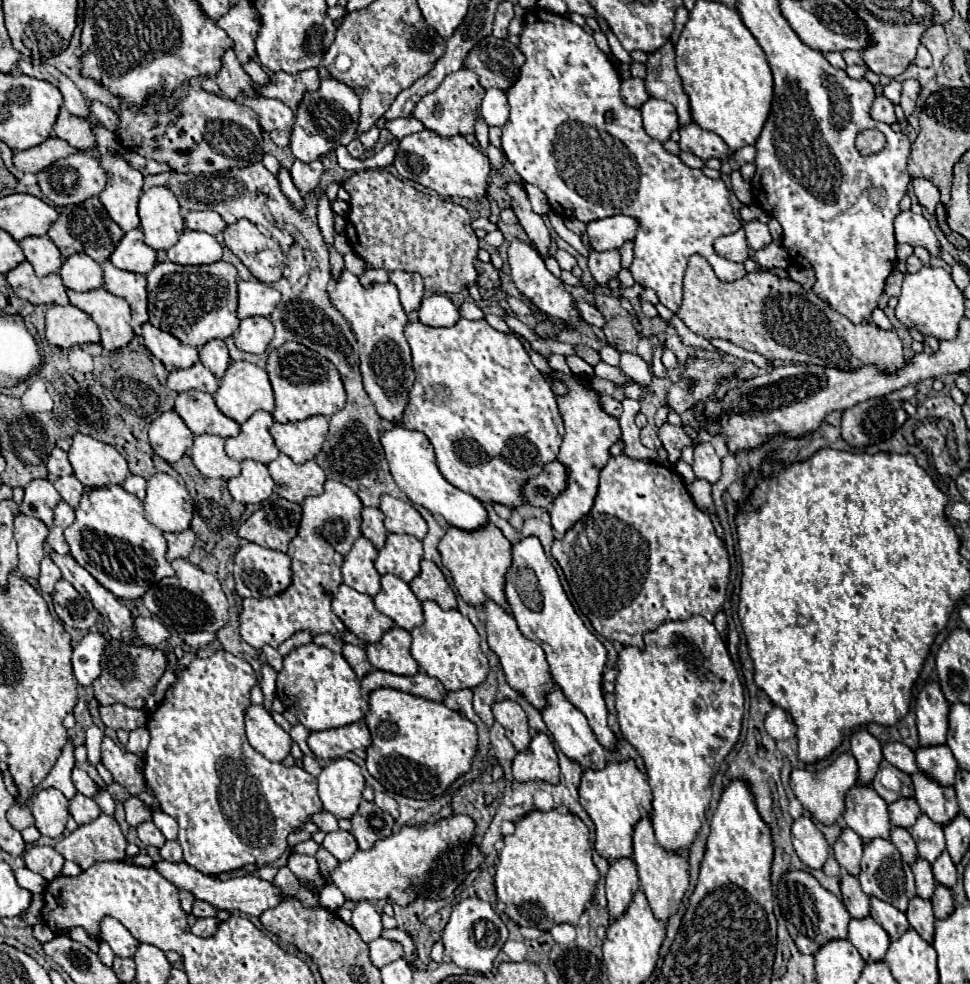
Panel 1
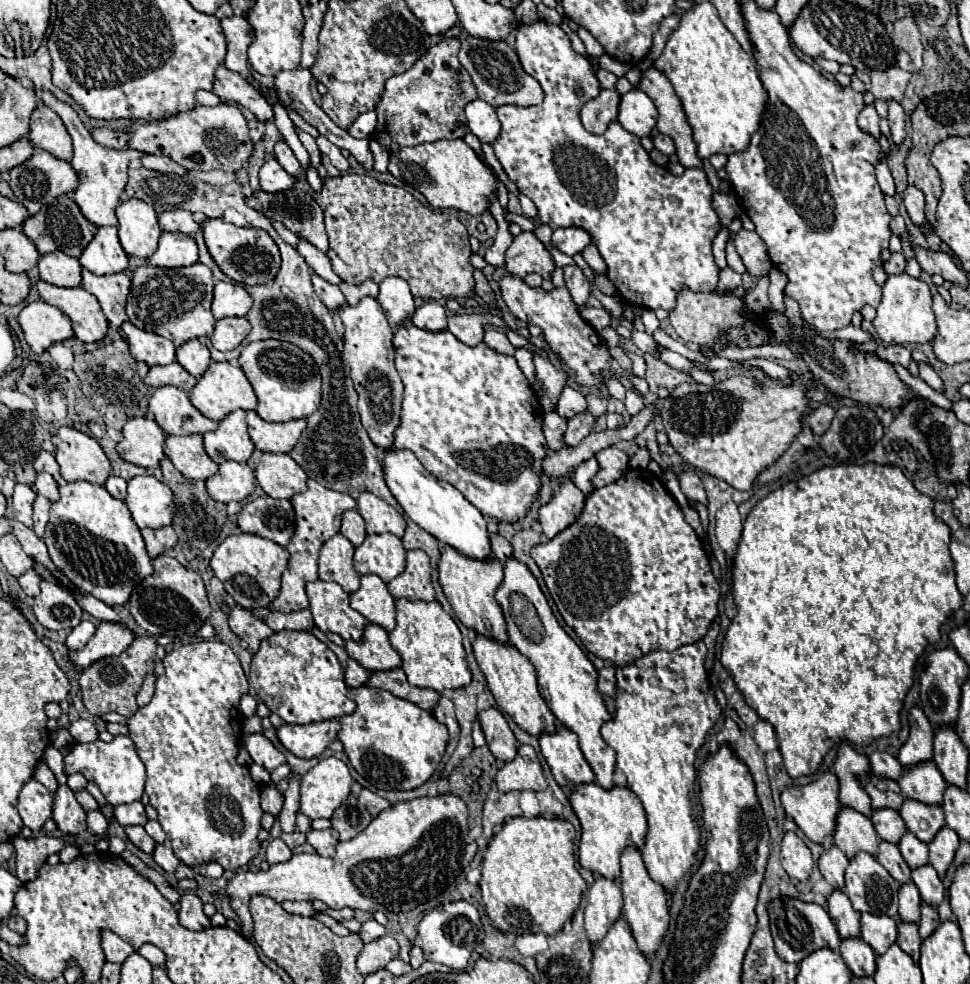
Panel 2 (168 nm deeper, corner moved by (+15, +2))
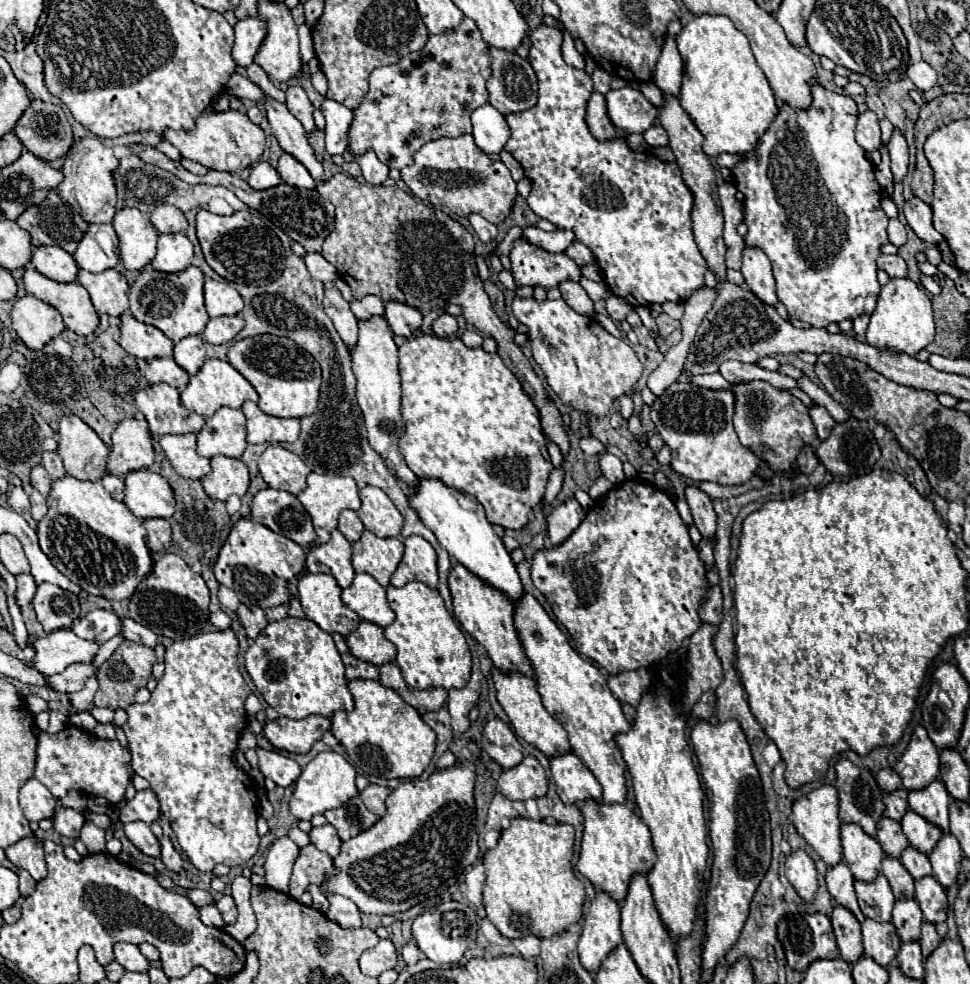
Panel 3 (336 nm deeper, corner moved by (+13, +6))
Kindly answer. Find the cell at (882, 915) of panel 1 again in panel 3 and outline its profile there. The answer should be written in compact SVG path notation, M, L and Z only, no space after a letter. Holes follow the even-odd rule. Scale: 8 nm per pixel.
M865 918L861 926L863 926L865 954L871 956L877 964L887 968L895 960L897 950L901 946L895 926L891 922L877 922L871 918Z

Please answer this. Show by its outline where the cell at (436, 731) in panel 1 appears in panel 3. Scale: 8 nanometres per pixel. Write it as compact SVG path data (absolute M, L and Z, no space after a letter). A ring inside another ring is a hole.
M351 680L349 692L355 700L353 712L335 712L331 732L347 750L359 772L379 778L417 778L429 766L437 734L427 726L421 714L409 706L395 690L381 686L375 680Z

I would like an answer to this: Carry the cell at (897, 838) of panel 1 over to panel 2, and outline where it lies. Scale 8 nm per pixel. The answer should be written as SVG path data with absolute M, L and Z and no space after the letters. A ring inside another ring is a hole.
M881 842L877 862L897 880L897 884L911 882L911 868L905 864L899 848L889 842Z

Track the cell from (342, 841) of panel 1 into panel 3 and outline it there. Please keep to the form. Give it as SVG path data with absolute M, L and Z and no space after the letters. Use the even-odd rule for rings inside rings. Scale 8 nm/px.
M325 824L325 826L319 826L319 828L313 828L309 832L309 838L311 842L325 854L329 854L331 858L335 858L339 854L339 846L341 846L341 838L337 836L335 828L331 824Z

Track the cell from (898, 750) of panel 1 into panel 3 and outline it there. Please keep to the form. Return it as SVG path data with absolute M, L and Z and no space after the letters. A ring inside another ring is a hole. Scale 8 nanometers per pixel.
M883 768L883 770L879 770L875 778L877 778L877 784L879 784L879 788L881 788L883 792L893 792L895 788L901 788L901 786L903 786L899 774L897 774L893 768Z

